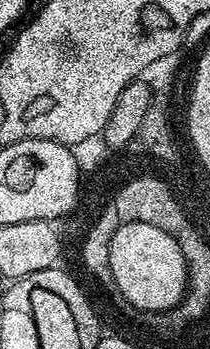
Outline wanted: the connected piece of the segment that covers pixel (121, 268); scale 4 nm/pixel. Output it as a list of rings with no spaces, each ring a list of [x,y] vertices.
[[[133,220],[120,223],[109,246],[109,266],[115,283],[114,291],[141,311],[167,312],[178,306],[187,290],[187,263],[181,254],[181,246],[177,246],[165,230],[157,230],[157,226],[149,226],[145,222]]]

